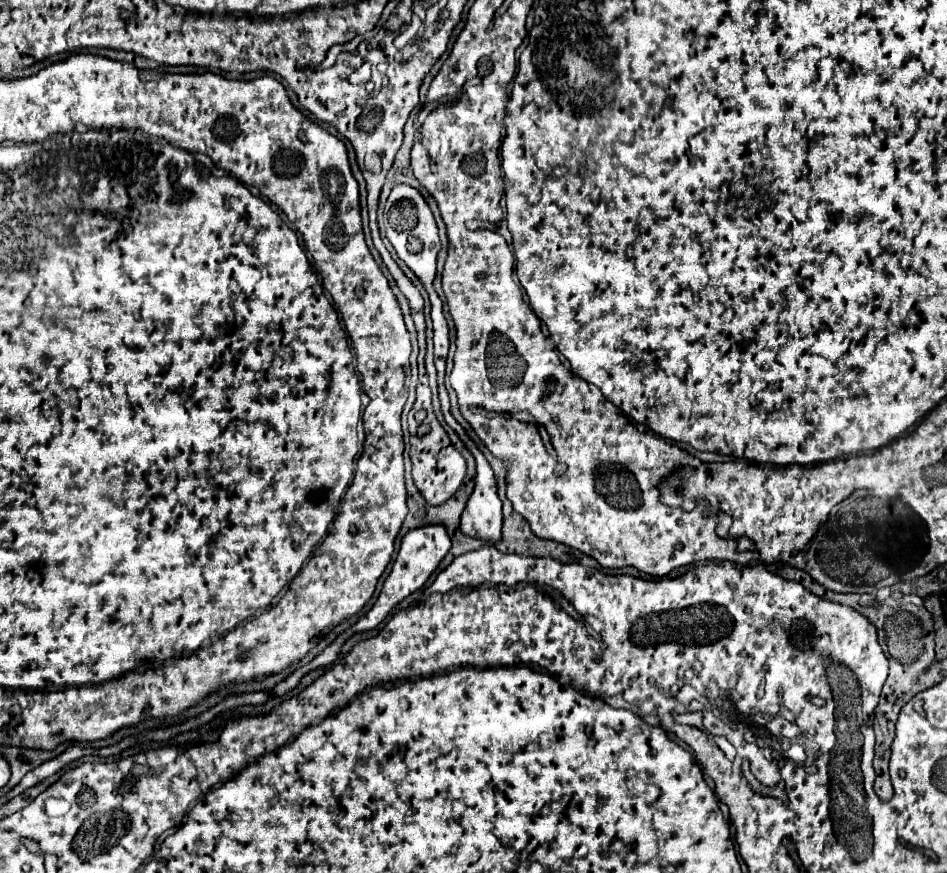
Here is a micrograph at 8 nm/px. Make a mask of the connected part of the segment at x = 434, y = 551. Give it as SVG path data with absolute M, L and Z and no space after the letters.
M426 524L424 528L414 528L412 532L408 532L408 534L402 538L402 546L400 546L400 552L398 552L398 556L396 556L396 562L394 562L394 566L392 566L392 572L390 572L388 578L384 580L382 592L380 592L378 600L374 602L374 606L370 608L370 612L368 612L366 616L362 616L354 626L350 626L350 628L346 628L342 634L338 634L336 640L334 640L330 646L326 646L326 648L324 648L324 650L322 650L322 652L320 652L312 662L308 662L308 664L296 668L288 678L284 678L282 682L278 682L278 684L272 688L272 692L282 696L282 694L290 692L290 690L300 682L300 678L302 678L304 674L308 674L310 670L332 664L332 662L336 660L338 652L340 652L340 646L342 646L342 644L344 644L344 642L346 642L354 632L366 632L366 630L376 628L376 626L378 626L378 624L388 616L388 612L390 612L398 602L402 602L402 600L404 600L406 596L410 596L414 590L422 588L424 582L430 578L430 574L438 568L440 560L446 556L448 550L450 550L450 536L448 536L446 528L440 526L440 524L430 524L430 526Z

